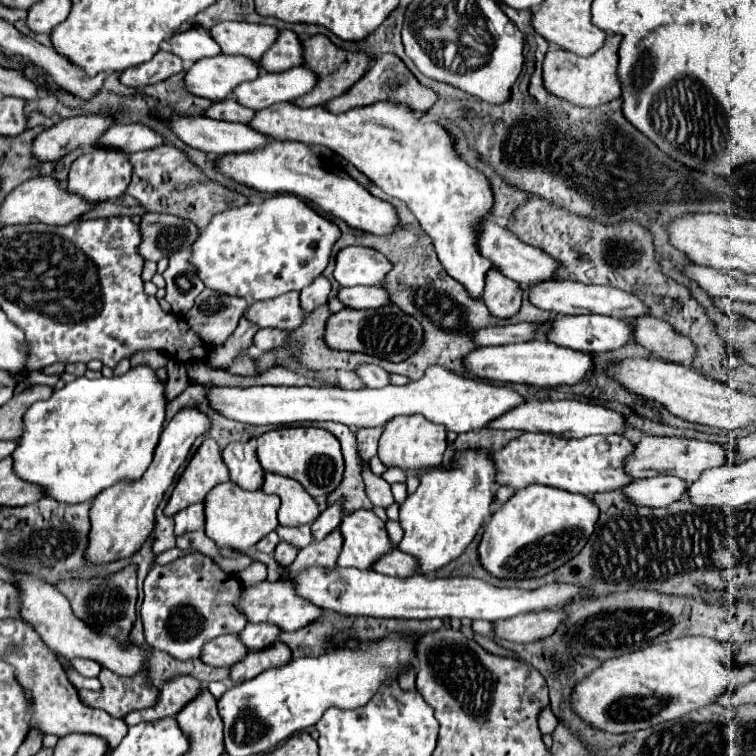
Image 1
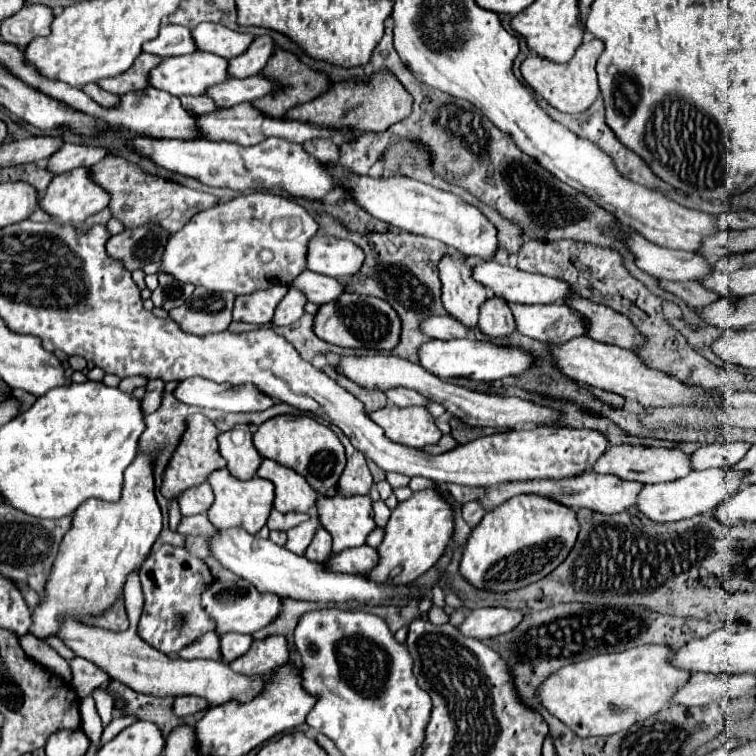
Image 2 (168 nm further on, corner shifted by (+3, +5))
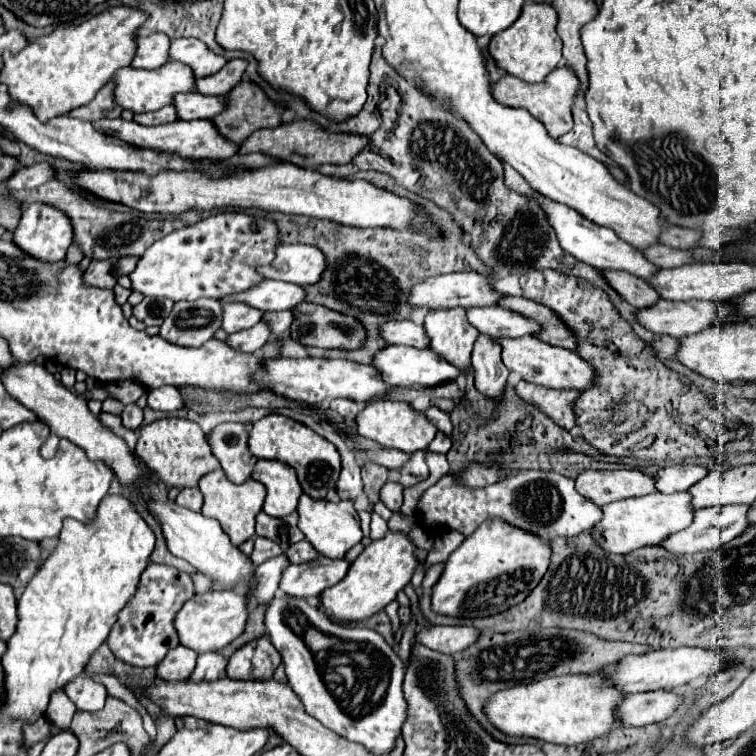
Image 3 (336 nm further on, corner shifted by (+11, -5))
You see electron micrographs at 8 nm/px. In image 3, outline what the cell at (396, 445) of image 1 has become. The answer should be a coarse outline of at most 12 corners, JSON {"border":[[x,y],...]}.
{"border":[[369,402],[359,436],[407,454],[427,448],[437,428],[409,402]]}

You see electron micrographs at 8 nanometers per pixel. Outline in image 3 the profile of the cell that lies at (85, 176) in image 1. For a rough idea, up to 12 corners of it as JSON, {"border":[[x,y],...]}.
{"border":[[31,204],[13,244],[45,262],[65,258],[73,240],[69,218]]}

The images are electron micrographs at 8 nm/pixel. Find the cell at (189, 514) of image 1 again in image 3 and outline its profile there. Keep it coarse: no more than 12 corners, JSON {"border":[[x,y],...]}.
{"border":[[183,488],[175,502],[189,510],[201,510],[199,488]]}

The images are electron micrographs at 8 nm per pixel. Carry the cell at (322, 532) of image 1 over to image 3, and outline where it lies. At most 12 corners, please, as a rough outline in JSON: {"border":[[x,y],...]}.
{"border":[[271,558],[257,566],[257,592],[245,592],[251,606],[271,602],[289,560]]}

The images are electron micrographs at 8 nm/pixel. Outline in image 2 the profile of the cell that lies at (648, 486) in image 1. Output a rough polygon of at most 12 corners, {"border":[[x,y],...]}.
{"border":[[585,472],[493,488],[447,484],[461,504],[485,510],[517,494],[549,496],[603,514],[637,504],[641,482]]}

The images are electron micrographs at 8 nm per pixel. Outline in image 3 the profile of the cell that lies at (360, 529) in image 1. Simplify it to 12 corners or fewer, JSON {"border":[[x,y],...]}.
{"border":[[301,494],[299,528],[327,558],[343,558],[363,532],[351,500]]}

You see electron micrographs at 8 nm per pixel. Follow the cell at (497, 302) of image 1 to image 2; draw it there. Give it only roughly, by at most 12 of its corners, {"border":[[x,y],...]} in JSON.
{"border":[[503,298],[481,304],[481,332],[503,338],[515,330]]}

